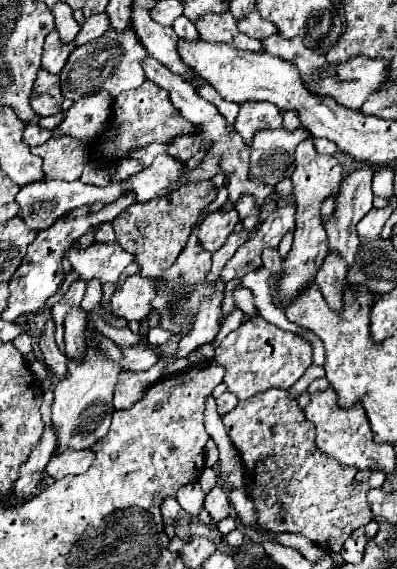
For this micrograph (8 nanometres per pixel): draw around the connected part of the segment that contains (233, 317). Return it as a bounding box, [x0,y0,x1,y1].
[212,309,244,347]

